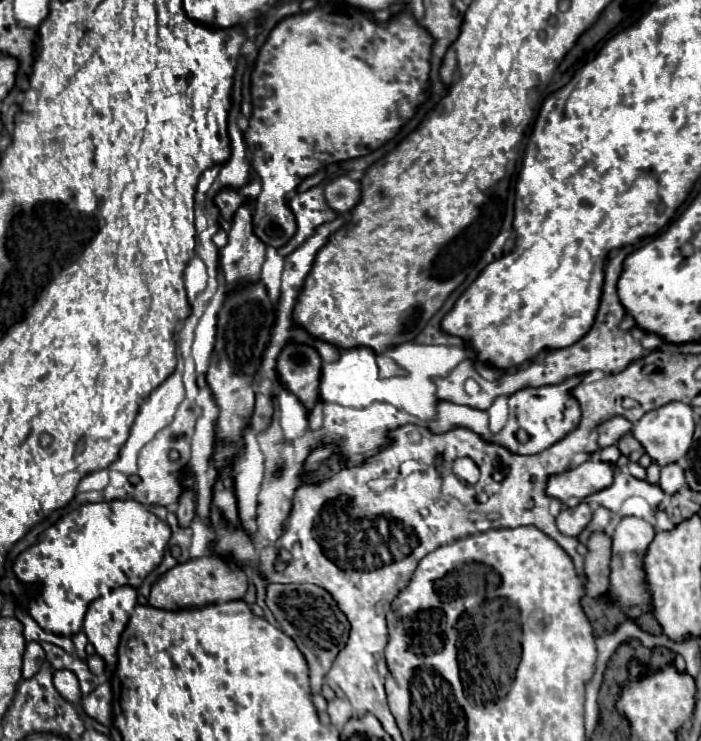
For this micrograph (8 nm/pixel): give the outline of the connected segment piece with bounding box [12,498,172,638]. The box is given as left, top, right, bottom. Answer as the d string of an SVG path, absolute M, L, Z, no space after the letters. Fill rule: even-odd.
M112 500L112 502L88 502L82 504L76 510L66 512L56 524L46 528L38 542L30 548L26 548L14 562L12 572L28 590L28 600L24 604L26 612L32 616L32 620L38 622L38 626L46 632L52 632L56 636L74 636L82 630L86 610L90 602L94 602L100 596L110 594L118 586L132 586L138 588L144 578L160 566L166 546L170 542L170 526L168 522L162 522L158 516L150 512L148 506L136 500Z

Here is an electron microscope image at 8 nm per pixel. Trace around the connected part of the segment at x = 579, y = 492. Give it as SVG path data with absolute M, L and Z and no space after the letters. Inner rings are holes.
M584 462L562 474L548 478L546 494L560 502L570 498L586 498L594 492L600 492L612 484L614 466L608 462Z

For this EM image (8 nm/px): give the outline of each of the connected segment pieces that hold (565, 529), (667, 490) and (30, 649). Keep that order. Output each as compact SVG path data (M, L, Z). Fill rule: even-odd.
M582 502L574 508L562 510L556 518L556 526L564 536L574 536L576 538L588 526L590 520L592 520L592 510L590 510L588 504Z
M668 464L668 466L664 466L658 486L660 486L660 488L664 490L664 494L668 494L668 496L680 492L680 488L684 486L684 472L682 472L680 464Z
M28 642L24 652L24 666L22 666L22 678L32 678L36 670L44 664L44 650L38 642Z

